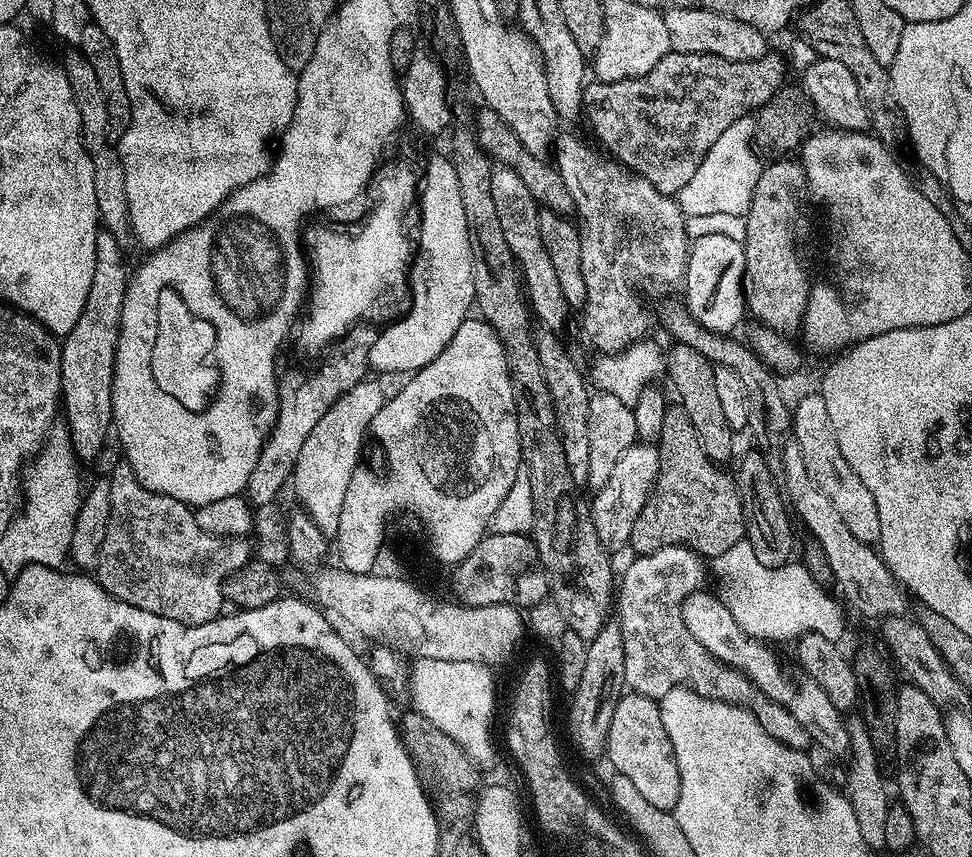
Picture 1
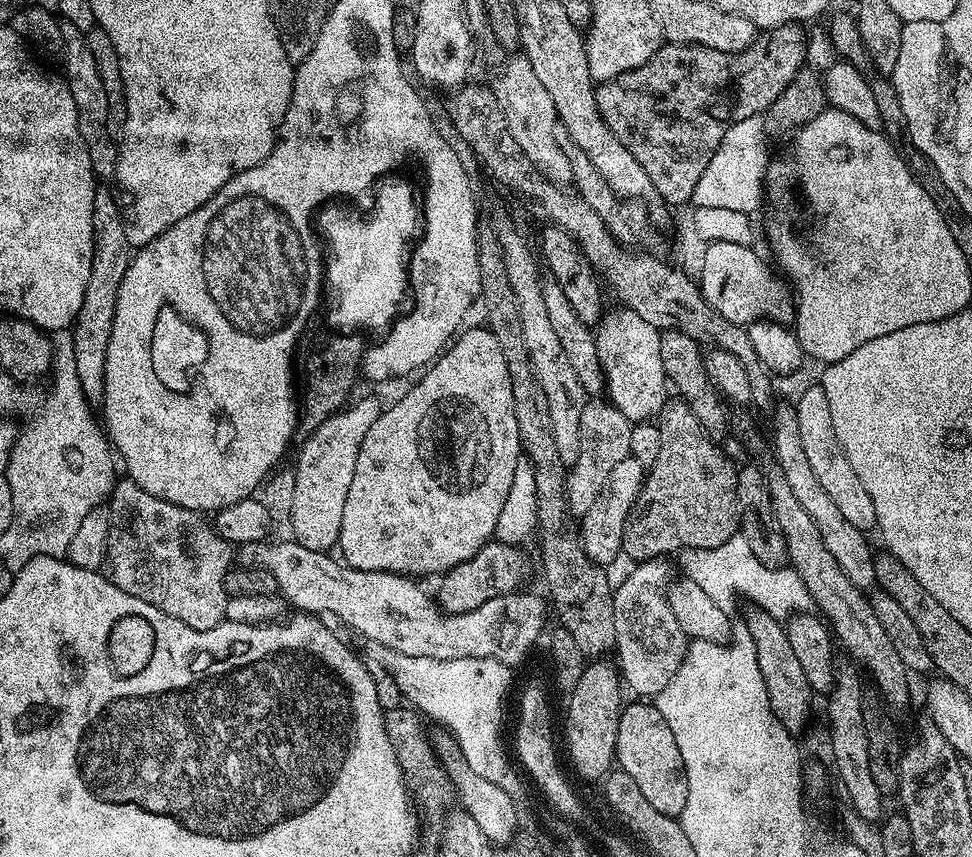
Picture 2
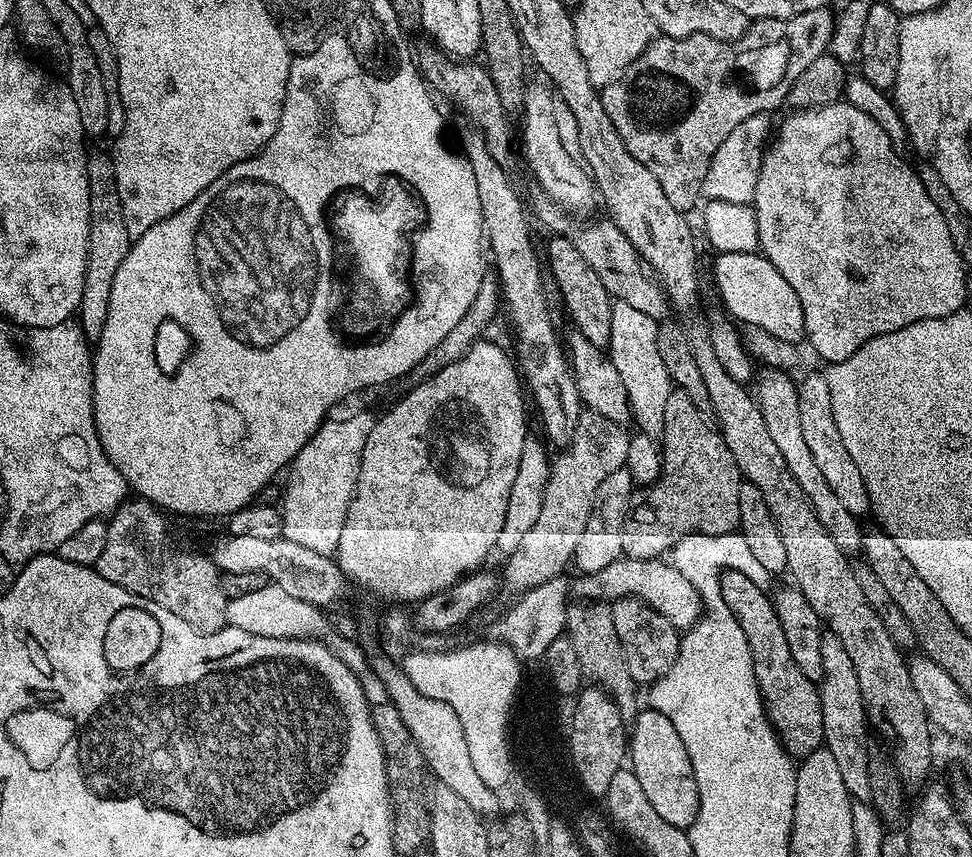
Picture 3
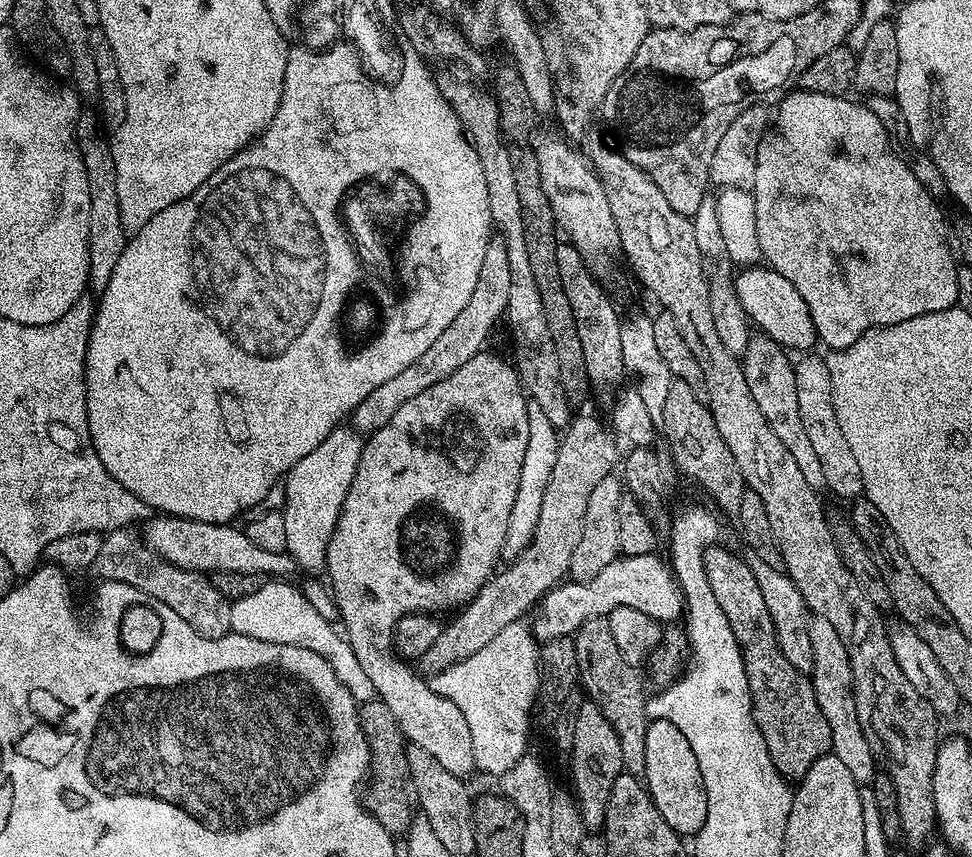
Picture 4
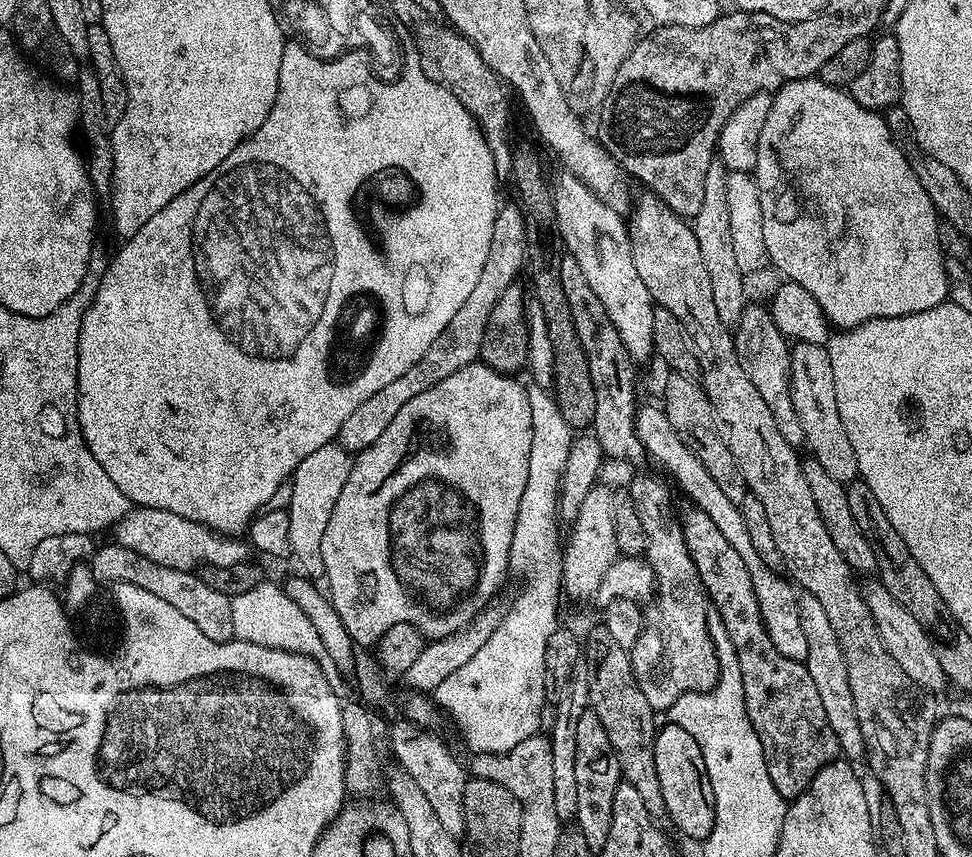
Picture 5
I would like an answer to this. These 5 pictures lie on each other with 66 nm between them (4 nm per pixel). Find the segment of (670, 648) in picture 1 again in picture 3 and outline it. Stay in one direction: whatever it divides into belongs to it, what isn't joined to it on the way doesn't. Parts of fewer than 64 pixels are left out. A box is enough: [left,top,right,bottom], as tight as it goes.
[611,596,681,686]

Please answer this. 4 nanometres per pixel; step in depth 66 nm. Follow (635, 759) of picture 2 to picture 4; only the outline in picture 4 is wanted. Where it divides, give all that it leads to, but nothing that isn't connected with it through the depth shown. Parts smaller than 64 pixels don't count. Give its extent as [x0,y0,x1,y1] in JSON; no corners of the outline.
[642,719,708,838]

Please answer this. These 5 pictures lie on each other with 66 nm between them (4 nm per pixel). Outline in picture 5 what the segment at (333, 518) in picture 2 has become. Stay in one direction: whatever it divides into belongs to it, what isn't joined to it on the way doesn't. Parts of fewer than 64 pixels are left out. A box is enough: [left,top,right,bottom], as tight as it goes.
[287,442,353,578]

